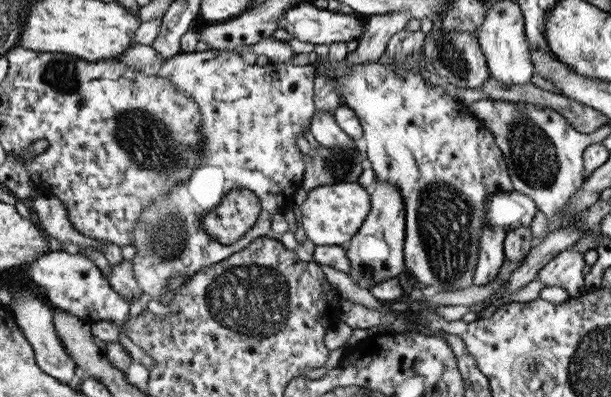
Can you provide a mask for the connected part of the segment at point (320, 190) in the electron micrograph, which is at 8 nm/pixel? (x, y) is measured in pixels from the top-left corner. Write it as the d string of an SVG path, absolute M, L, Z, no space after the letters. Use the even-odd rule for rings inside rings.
M359 182L322 185L307 191L307 198L300 205L307 239L316 245L345 246L370 213L370 203L370 192Z

